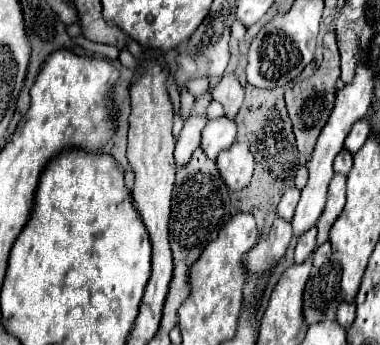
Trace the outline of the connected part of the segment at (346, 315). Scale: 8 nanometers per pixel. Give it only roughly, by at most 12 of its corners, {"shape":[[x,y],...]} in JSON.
{"shape":[[343,301],[337,321],[349,329],[355,319],[355,303]]}

